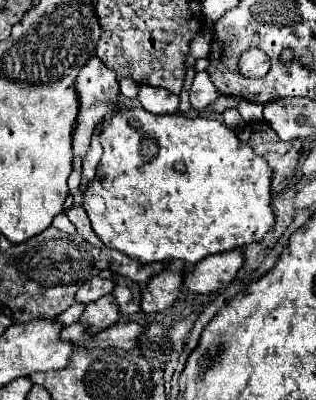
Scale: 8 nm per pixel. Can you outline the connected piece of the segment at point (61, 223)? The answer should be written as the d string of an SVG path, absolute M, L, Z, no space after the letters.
M59 214L56 216L52 222L52 226L66 232L69 235L76 234L75 226L69 221L66 214Z

